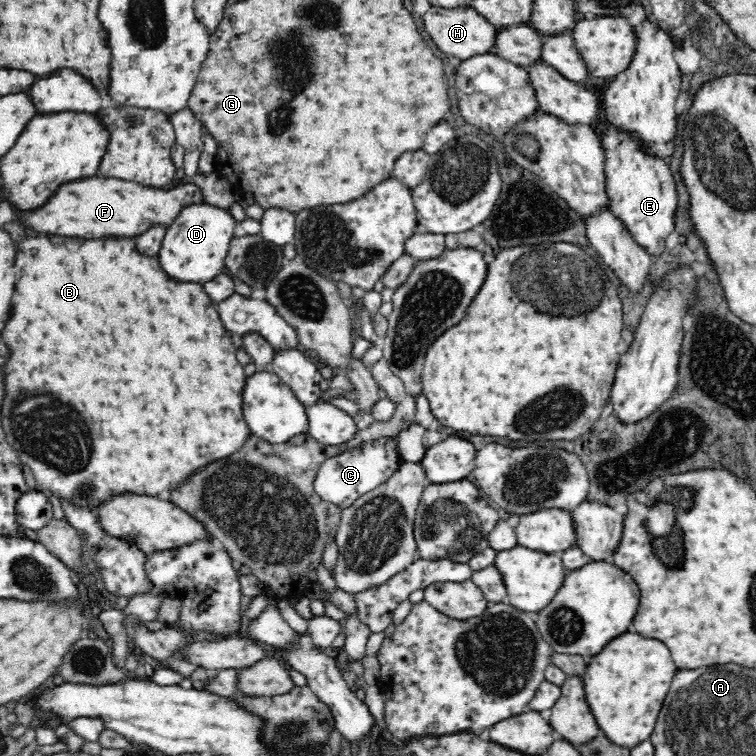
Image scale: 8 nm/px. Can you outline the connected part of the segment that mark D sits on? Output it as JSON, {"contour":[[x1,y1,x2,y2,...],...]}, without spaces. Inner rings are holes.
{"contour":[[206,203,192,205,192,208,186,208,182,212,182,216,165,230,166,236,163,238,162,248,158,252,160,268,164,272,168,272,168,276,176,282,206,284,216,278,221,273,221,269,225,267,229,244,238,233,238,223,230,213]]}

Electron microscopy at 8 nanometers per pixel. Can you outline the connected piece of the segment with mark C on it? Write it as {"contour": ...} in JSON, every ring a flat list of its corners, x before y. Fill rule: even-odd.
{"contour":[[392,437,367,442,357,449,334,458,328,458,320,465,314,479,313,489,316,494,343,509,352,506,367,492,386,483,392,473,396,472,396,469,402,464,396,451,396,443,394,443]]}

